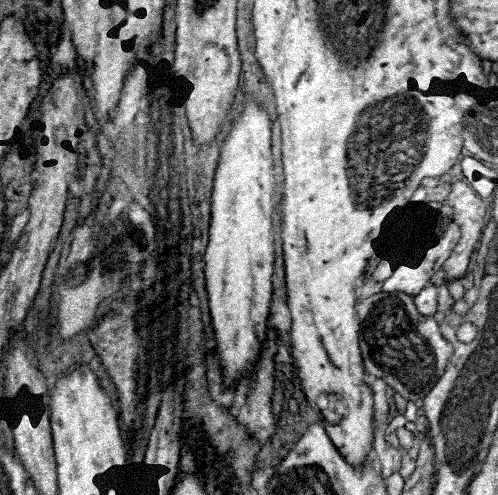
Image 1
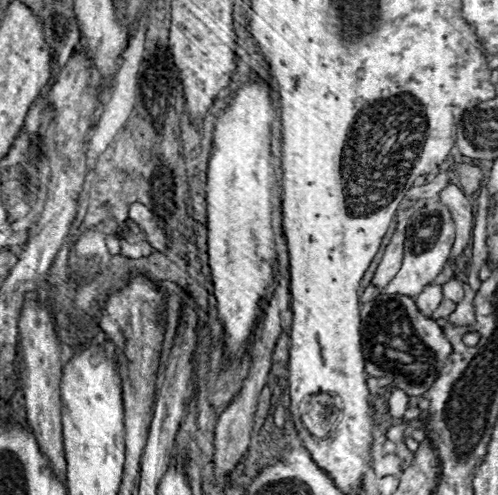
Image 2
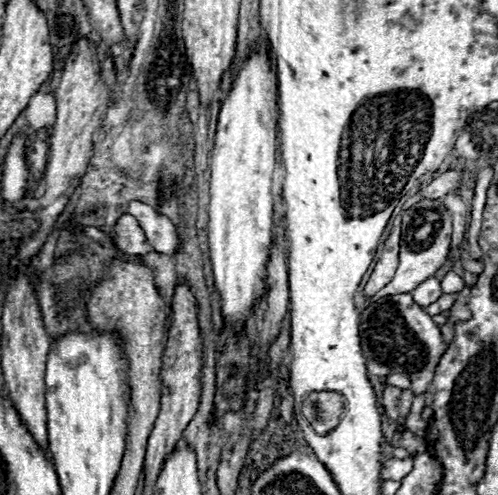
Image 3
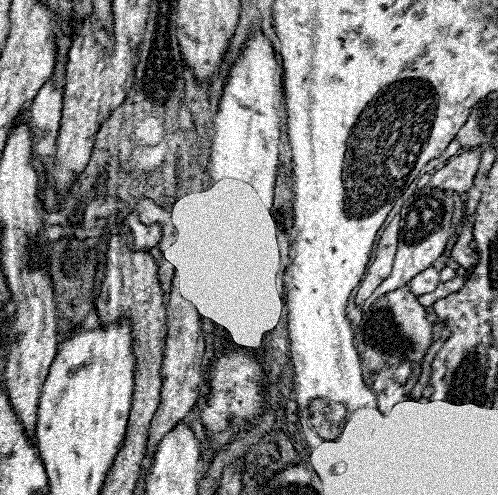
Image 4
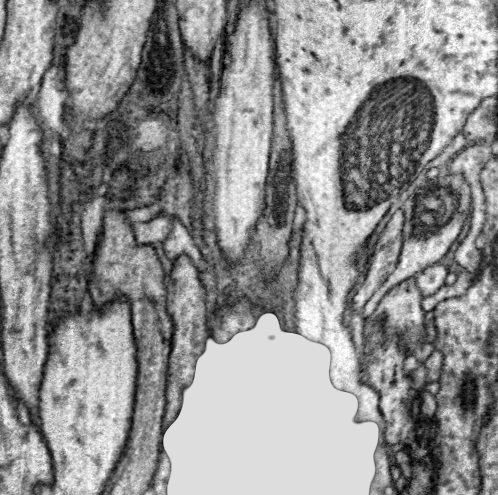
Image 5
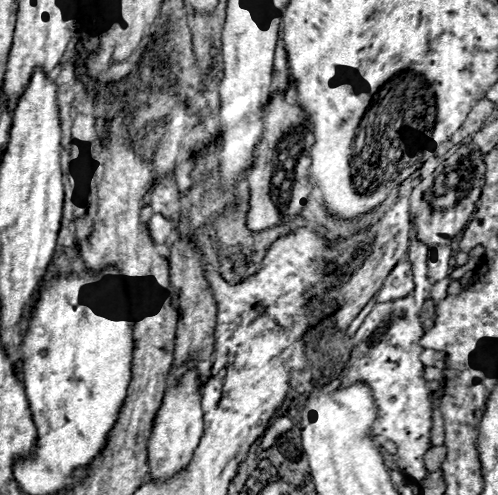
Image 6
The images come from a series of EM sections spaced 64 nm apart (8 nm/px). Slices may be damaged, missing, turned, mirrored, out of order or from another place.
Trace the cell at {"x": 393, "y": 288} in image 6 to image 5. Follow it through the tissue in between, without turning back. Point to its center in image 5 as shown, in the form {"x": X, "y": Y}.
{"x": 400, "y": 312}

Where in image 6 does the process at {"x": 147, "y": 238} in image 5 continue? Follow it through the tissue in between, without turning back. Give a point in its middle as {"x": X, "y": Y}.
{"x": 160, "y": 228}

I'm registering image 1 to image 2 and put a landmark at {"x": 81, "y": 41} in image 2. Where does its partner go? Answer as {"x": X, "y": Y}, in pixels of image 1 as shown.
{"x": 78, "y": 46}

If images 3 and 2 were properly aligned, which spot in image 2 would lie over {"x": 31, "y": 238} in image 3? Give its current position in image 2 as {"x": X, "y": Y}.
{"x": 45, "y": 244}

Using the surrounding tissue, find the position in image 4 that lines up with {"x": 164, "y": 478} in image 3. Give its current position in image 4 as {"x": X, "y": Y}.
{"x": 161, "y": 470}

